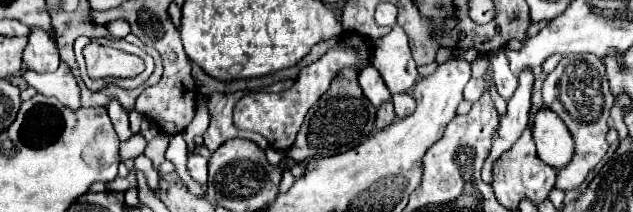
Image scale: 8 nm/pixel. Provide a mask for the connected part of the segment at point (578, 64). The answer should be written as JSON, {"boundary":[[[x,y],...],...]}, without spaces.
{"boundary":[[[572,54],[558,62],[558,66],[548,74],[548,78],[542,84],[544,104],[554,110],[562,122],[568,126],[572,138],[574,138],[574,156],[572,162],[558,170],[554,188],[558,190],[576,190],[582,186],[586,176],[596,168],[596,164],[604,158],[608,152],[608,116],[610,108],[614,104],[614,96],[610,92],[610,84],[606,78],[604,60],[600,60],[594,54]]]}

